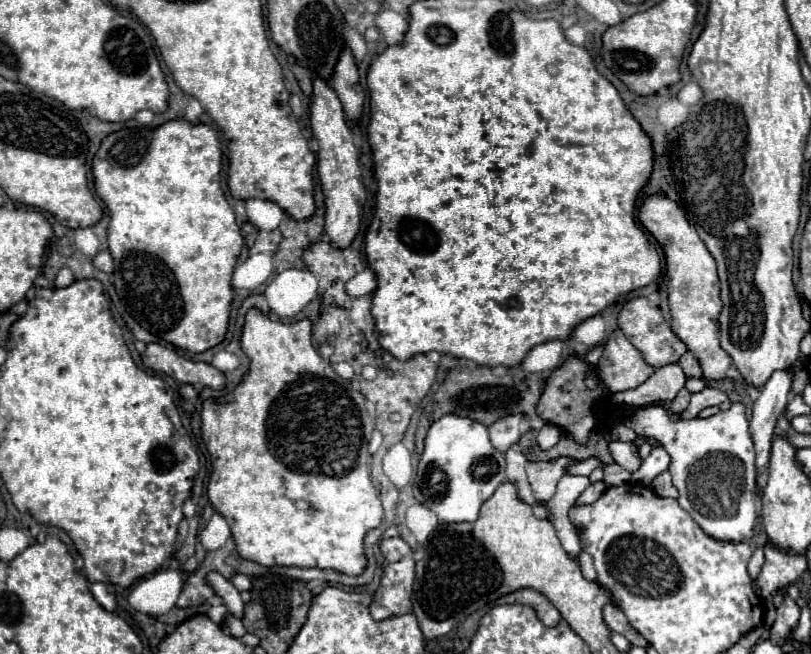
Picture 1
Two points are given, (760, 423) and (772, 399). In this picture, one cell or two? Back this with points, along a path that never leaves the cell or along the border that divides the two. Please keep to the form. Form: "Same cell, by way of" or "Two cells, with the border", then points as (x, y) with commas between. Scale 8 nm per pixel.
Same cell, by way of (765, 411)

